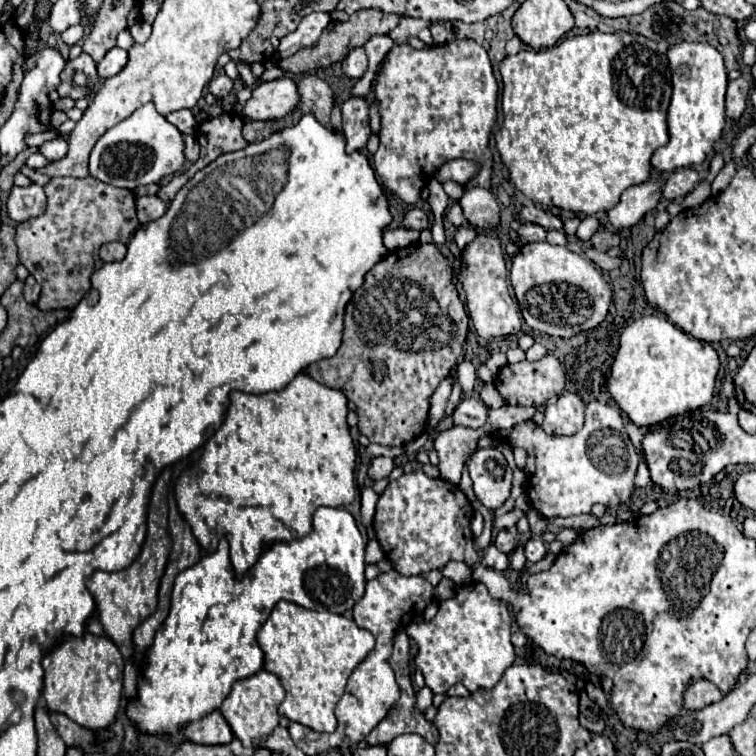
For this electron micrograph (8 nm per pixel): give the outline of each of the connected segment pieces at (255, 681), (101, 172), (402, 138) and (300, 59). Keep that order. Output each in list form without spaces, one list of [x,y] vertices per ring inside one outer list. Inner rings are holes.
[[[261,669],[255,675],[233,683],[233,687],[231,687],[229,695],[225,697],[223,705],[219,707],[219,711],[223,713],[223,717],[229,723],[235,737],[245,747],[255,747],[257,749],[257,747],[263,745],[263,741],[269,737],[269,733],[279,725],[277,707],[283,703],[283,699],[285,699],[285,691],[281,687],[279,677]]]
[[[147,103],[125,121],[111,127],[95,143],[89,159],[89,175],[103,183],[133,191],[139,185],[159,183],[161,177],[179,171],[183,161],[183,135],[155,111],[153,103]]]
[[[455,39],[421,51],[411,45],[395,45],[375,83],[375,97],[381,111],[381,145],[373,155],[373,167],[381,183],[405,203],[417,203],[421,189],[435,177],[443,163],[457,157],[491,163],[493,155],[489,151],[489,135],[497,119],[497,93],[499,85],[493,77],[487,51],[475,41]]]
[[[363,9],[359,13],[353,13],[349,17],[349,21],[341,23],[341,21],[333,21],[333,25],[319,37],[317,45],[309,47],[309,49],[303,49],[299,51],[295,57],[293,57],[293,65],[291,69],[285,69],[287,73],[307,73],[307,71],[313,71],[313,69],[321,69],[321,67],[329,67],[337,61],[343,61],[347,57],[347,53],[355,47],[363,47],[371,37],[375,35],[387,35],[391,29],[395,29],[395,15],[391,13],[379,13],[377,9]]]

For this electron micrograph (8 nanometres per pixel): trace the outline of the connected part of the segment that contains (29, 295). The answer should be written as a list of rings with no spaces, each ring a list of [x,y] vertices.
[[[29,275],[27,281],[25,281],[25,299],[27,299],[29,303],[37,303],[37,299],[39,299],[39,291],[41,291],[41,287],[39,287],[37,281]]]

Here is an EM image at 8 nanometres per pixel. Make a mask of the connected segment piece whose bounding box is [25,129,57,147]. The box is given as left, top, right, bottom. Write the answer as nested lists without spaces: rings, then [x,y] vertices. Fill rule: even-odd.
[[[49,129],[49,131],[45,131],[45,133],[37,133],[37,135],[27,135],[27,137],[25,137],[25,145],[27,145],[27,147],[41,147],[47,139],[51,139],[51,137],[55,137],[55,135],[57,135],[55,129]]]

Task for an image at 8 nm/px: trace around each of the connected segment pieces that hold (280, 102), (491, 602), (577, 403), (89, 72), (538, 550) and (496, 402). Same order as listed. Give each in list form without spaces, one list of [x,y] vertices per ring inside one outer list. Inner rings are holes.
[[[289,77],[259,83],[253,97],[243,105],[239,117],[243,121],[269,121],[281,119],[299,103],[297,85]]]
[[[469,583],[455,591],[455,597],[441,601],[437,615],[431,621],[411,623],[407,635],[417,643],[415,667],[423,673],[425,685],[435,693],[445,693],[449,687],[463,683],[471,693],[493,689],[507,667],[515,661],[511,645],[511,615],[505,601],[497,601],[481,583]]]
[[[563,393],[553,405],[545,405],[545,421],[541,429],[547,435],[575,435],[583,427],[583,401],[577,393]]]
[[[81,53],[75,59],[69,59],[65,63],[65,69],[61,71],[61,85],[57,87],[59,97],[71,97],[79,99],[83,95],[93,93],[95,85],[99,85],[101,79],[97,77],[95,63],[91,61],[89,55]],[[85,81],[85,85],[83,85]]]
[[[529,539],[525,545],[525,557],[529,563],[537,563],[545,557],[545,543],[541,539]]]
[[[486,383],[482,388],[480,397],[490,409],[498,409],[506,403],[494,383]]]

